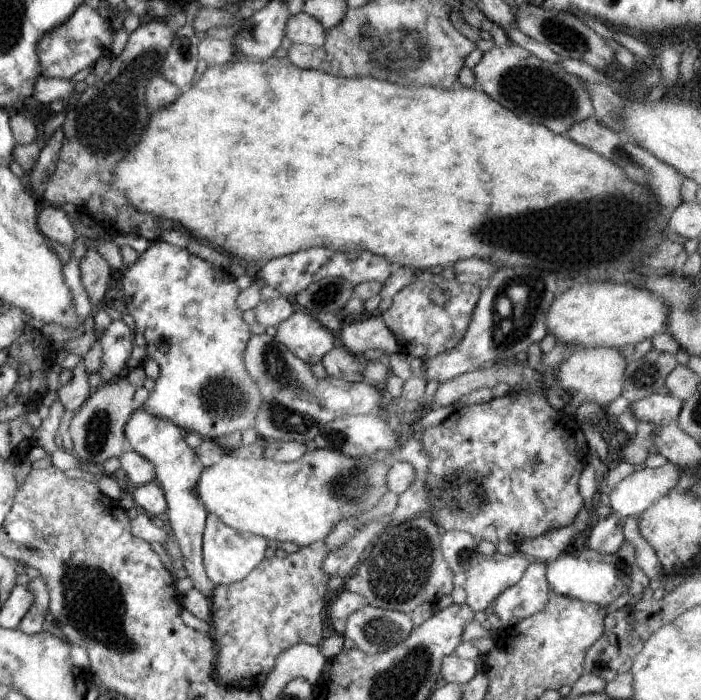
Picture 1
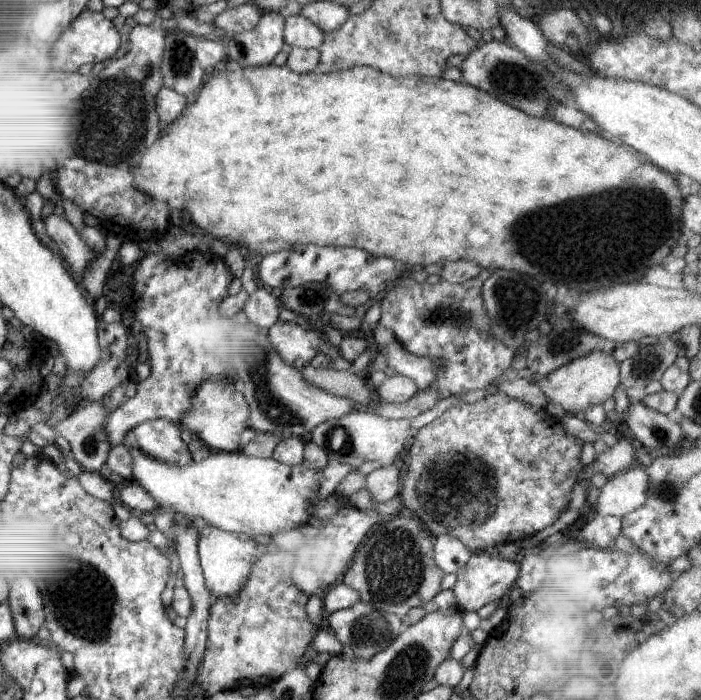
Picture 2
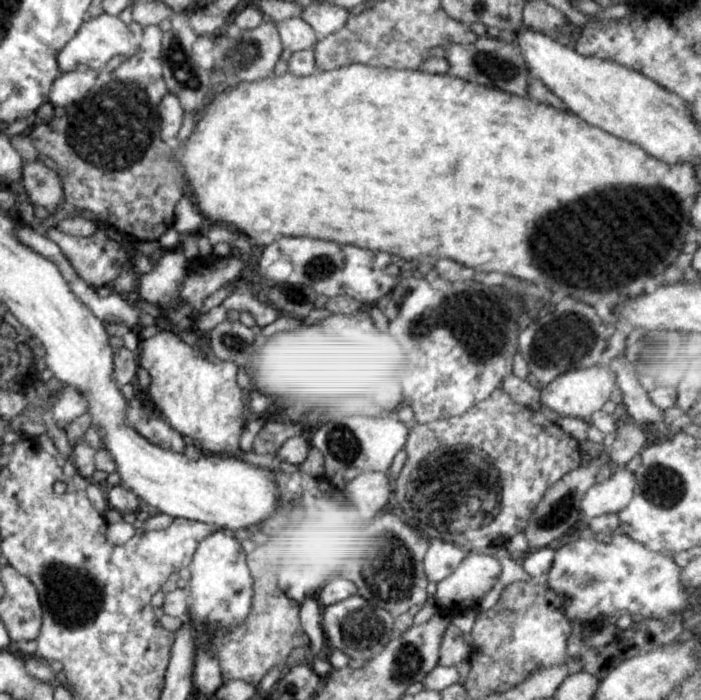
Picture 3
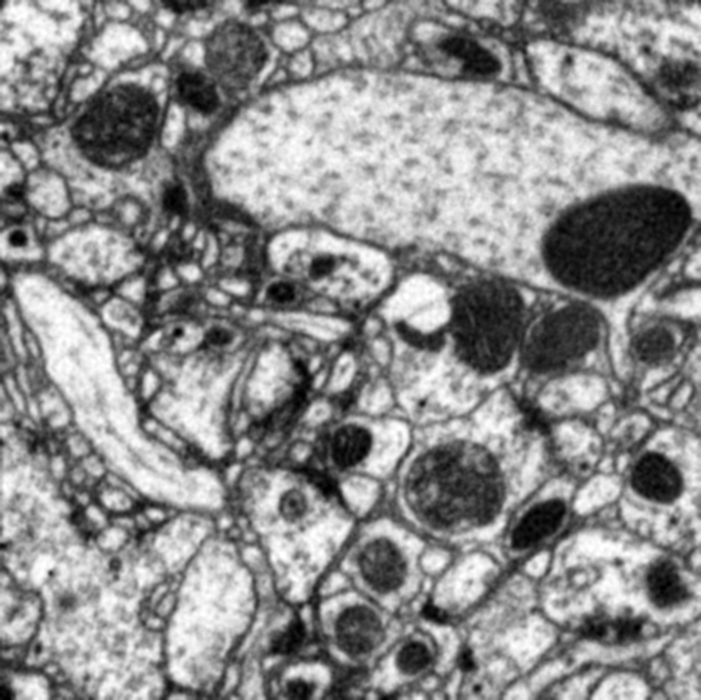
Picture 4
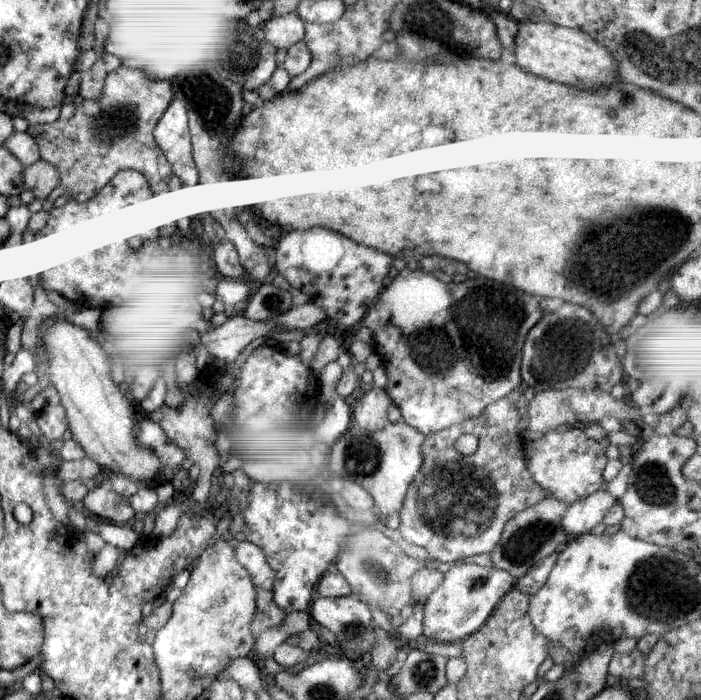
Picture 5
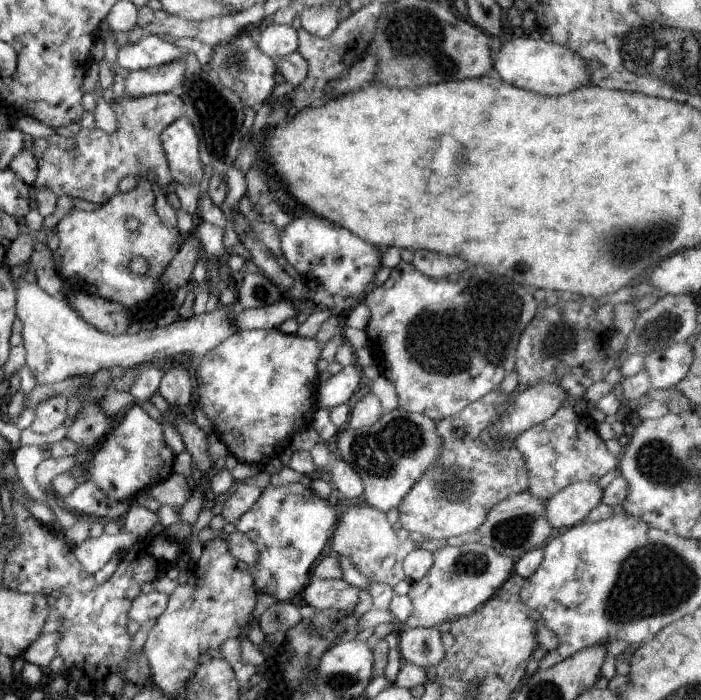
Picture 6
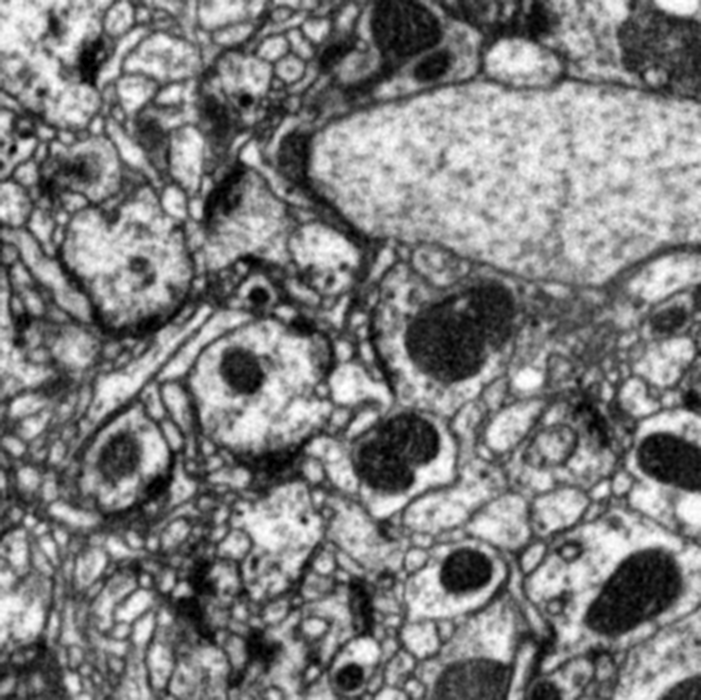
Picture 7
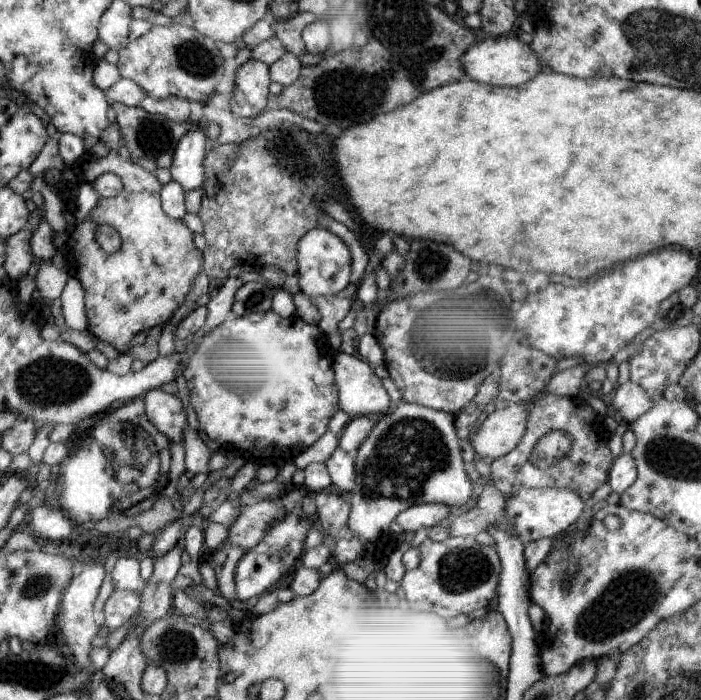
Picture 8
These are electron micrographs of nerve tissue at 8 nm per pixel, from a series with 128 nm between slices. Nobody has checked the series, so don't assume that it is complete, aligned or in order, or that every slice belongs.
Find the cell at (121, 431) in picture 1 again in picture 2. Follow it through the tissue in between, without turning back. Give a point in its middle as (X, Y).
(85, 430)

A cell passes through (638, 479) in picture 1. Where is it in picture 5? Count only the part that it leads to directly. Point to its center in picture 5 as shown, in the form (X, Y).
(584, 515)

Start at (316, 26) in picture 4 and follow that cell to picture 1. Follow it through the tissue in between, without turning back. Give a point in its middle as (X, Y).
(327, 9)

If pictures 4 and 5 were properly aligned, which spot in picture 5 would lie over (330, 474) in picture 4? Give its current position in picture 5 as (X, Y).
(331, 483)

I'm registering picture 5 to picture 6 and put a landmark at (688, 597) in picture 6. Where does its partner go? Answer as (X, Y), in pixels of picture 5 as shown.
(689, 603)

